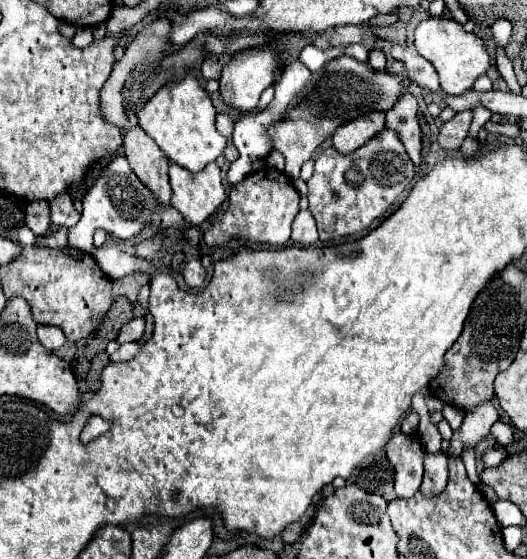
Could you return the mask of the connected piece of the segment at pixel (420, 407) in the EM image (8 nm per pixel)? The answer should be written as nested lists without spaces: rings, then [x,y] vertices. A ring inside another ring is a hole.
[[[425,391],[417,393],[417,397],[413,397],[413,407],[411,411],[415,411],[419,415],[419,439],[421,439],[421,445],[425,451],[429,453],[439,453],[441,451],[441,435],[437,431],[437,427],[431,423],[431,417],[429,417],[429,409],[425,407]]]

